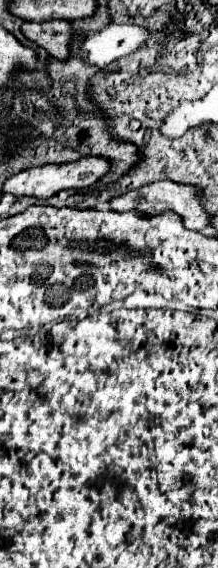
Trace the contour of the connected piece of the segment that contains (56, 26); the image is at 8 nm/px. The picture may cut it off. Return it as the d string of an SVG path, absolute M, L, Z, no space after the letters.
M51 20L51 22L23 22L21 32L35 42L37 46L45 48L49 56L63 60L69 54L69 40L73 36L71 22L65 20Z

